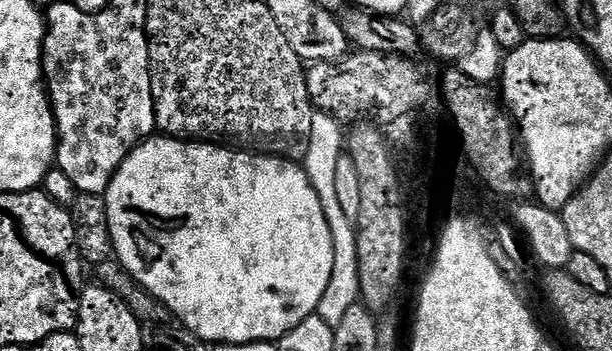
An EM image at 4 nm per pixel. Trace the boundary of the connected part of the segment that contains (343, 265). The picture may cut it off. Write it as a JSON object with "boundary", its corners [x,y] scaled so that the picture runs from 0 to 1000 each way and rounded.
{"boundary":[[[518,316],[511,325],[505,425],[495,450],[495,479],[515,556],[521,556],[528,613],[541,647],[541,681],[547,715],[547,761],[541,772],[541,806],[534,806],[534,829],[528,829],[528,852],[516,900],[526,903],[536,926],[549,932],[560,920],[560,897],[567,897],[567,886],[574,886],[574,875],[585,866],[590,846],[590,798],[583,738],[583,655],[554,584],[547,521],[547,476],[560,453],[560,368],[557,379],[556,350],[534,325],[536,319],[531,316]]]}

